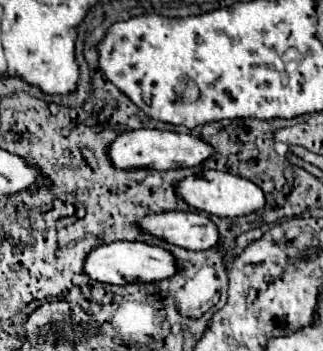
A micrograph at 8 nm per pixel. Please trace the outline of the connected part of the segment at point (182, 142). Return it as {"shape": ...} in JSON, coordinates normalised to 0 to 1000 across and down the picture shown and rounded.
{"shape":[[[449,365],[368,382],[362,399],[337,416],[337,450],[350,456],[362,479],[381,479],[381,484],[399,484],[399,479],[455,479],[455,484],[585,479],[585,473],[628,467],[659,439],[666,439],[666,422],[610,387],[517,376],[517,370],[449,370]]]}

